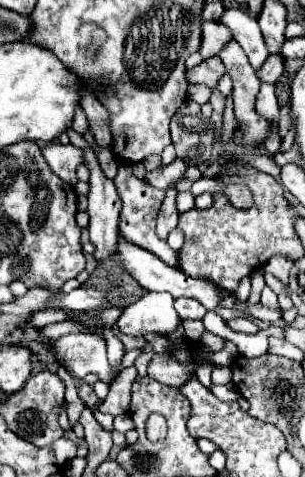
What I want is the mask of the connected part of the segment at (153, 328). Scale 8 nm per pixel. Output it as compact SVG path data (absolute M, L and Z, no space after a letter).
M150 292L142 300L126 306L116 326L128 336L144 336L146 332L174 332L180 318L172 302L174 298L166 292Z

